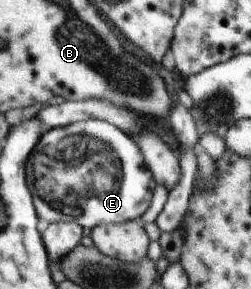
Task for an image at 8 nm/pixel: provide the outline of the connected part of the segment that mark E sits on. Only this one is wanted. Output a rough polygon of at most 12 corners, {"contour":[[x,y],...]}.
{"contour":[[93,119],[29,155],[39,219],[139,221],[156,179],[133,137]]}

